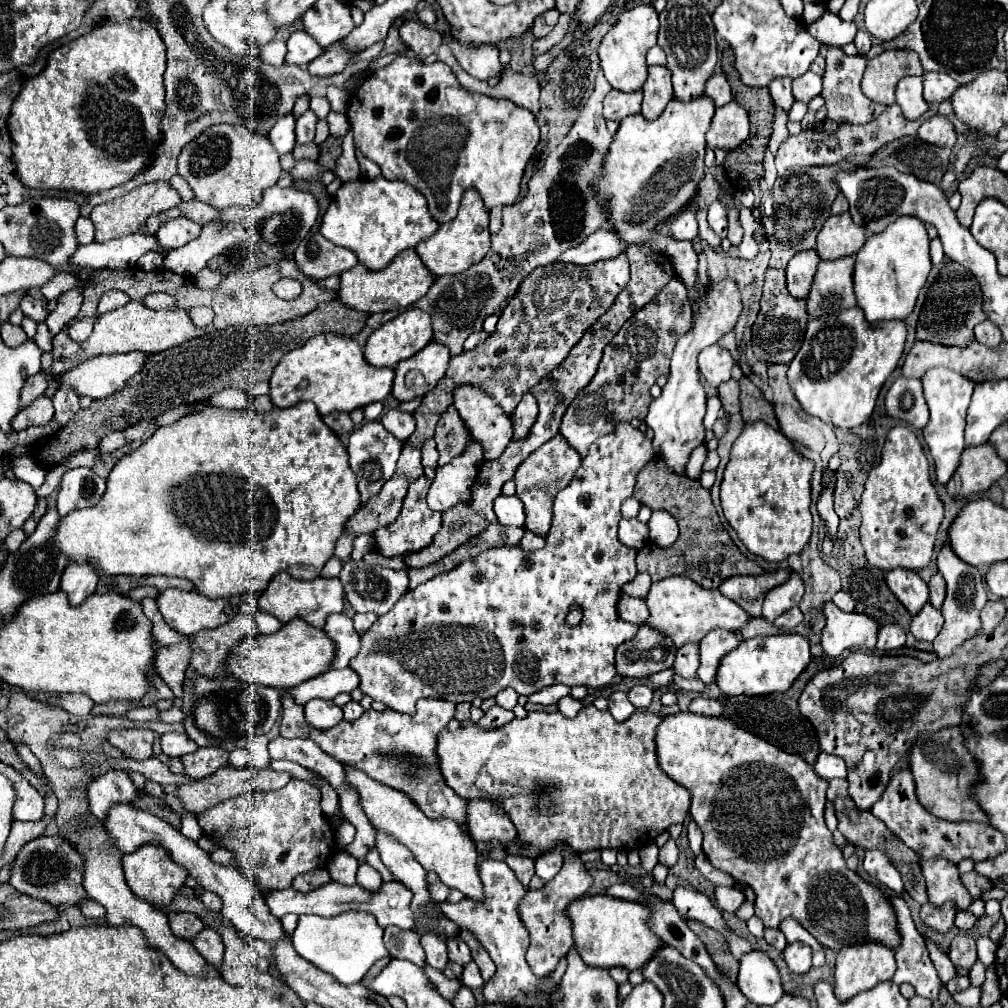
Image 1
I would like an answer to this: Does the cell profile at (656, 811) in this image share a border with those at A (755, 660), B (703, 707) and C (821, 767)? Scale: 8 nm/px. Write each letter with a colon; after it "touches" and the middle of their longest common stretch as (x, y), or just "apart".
A: apart
B: apart
C: apart

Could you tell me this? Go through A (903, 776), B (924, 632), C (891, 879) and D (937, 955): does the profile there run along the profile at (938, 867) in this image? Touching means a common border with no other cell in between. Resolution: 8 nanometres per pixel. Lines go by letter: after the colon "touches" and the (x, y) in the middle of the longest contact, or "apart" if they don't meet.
A: touches (941, 857)
B: apart
C: apart
D: apart

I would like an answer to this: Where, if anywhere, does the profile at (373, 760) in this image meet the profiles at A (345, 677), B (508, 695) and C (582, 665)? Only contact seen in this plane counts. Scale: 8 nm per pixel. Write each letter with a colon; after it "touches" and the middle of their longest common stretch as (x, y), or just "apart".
A: touches (295, 698)
B: apart
C: touches (420, 699)

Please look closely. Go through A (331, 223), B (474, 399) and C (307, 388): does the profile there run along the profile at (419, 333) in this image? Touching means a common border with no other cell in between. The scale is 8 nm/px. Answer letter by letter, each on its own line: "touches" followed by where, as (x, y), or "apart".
A: apart
B: apart
C: touches (373, 365)

